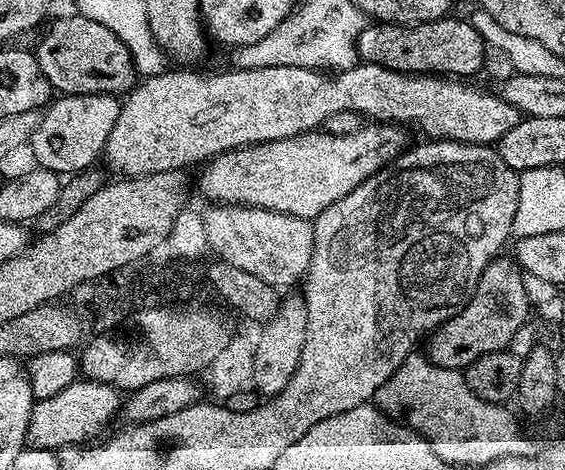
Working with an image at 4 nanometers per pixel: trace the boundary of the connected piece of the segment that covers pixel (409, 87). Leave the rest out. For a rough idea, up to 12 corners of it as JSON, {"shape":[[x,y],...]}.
{"shape":[[357,62],[163,70],[127,92],[121,176],[207,164],[352,110],[496,145],[495,90]]}

